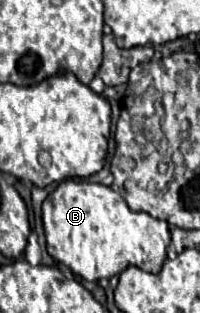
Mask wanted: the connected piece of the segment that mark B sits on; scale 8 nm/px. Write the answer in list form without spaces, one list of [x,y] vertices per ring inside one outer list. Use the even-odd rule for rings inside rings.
[[[62,181],[42,203],[42,219],[44,219],[44,233],[46,233],[46,249],[50,257],[66,267],[72,269],[74,275],[82,277],[84,281],[100,281],[110,279],[112,275],[120,275],[126,267],[134,265],[146,273],[158,273],[166,261],[166,249],[170,245],[170,229],[168,223],[162,219],[154,219],[144,211],[132,211],[122,193],[106,187],[102,183],[88,183],[88,181]]]

